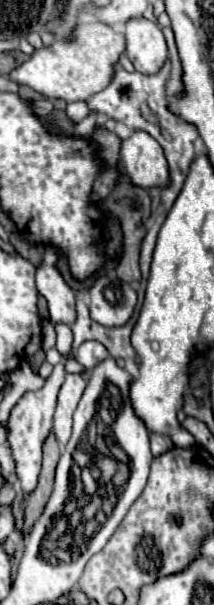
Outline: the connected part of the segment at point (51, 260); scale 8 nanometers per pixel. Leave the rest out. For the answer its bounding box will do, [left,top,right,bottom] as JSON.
[36,247,76,325]

